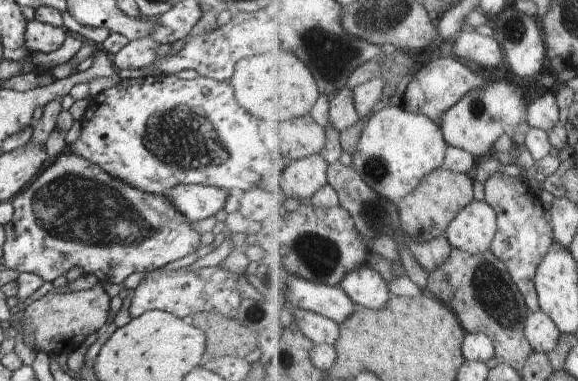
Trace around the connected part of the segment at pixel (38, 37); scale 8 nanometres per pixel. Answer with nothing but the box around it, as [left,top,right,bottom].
[24,20,67,54]

